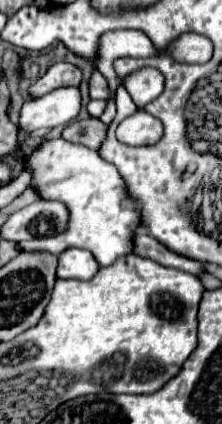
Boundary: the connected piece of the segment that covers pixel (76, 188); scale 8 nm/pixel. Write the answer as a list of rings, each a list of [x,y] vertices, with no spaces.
[[[53,139],[45,141],[33,155],[25,157],[25,163],[35,171],[33,185],[43,199],[57,199],[71,207],[71,227],[57,237],[23,241],[18,244],[21,251],[61,255],[61,251],[77,247],[91,251],[101,267],[113,265],[119,257],[133,251],[135,229],[141,227],[139,211],[133,207],[133,199],[119,171],[111,163],[105,163],[97,151],[75,143],[65,143],[63,139]]]

